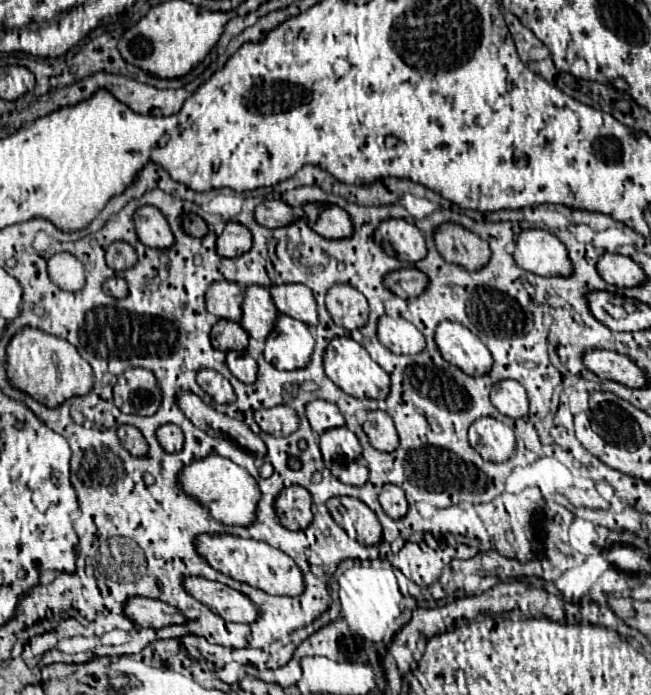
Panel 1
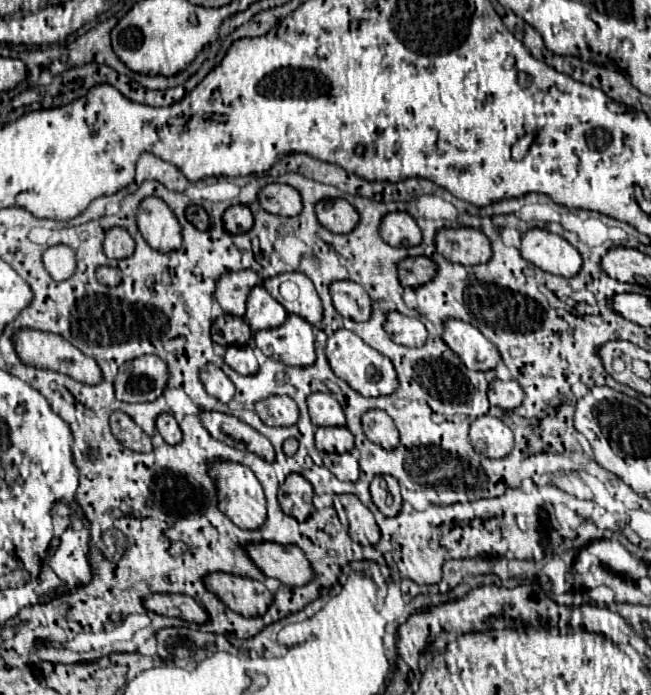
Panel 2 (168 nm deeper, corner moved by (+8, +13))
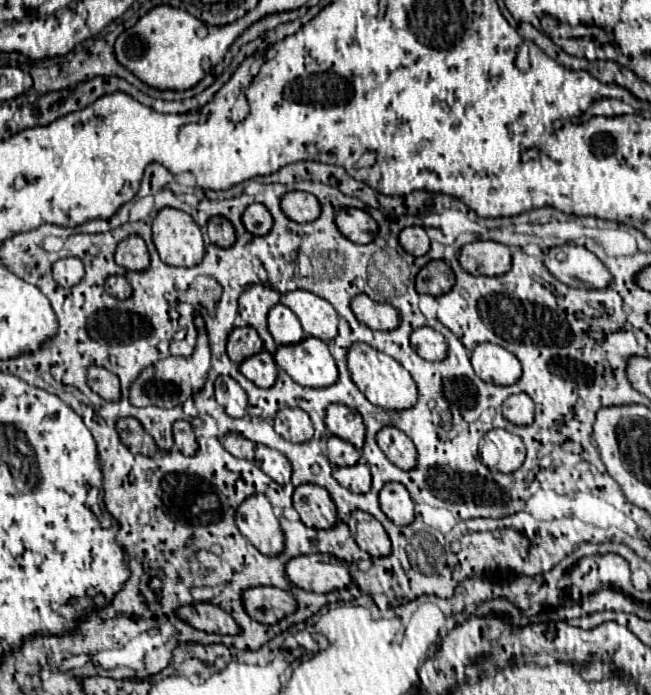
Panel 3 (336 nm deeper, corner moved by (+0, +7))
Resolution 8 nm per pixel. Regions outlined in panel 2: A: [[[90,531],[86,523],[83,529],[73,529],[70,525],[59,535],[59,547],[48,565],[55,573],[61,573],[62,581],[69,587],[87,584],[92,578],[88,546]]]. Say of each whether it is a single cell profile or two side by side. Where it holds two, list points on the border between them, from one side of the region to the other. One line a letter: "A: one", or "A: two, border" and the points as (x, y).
A: one

